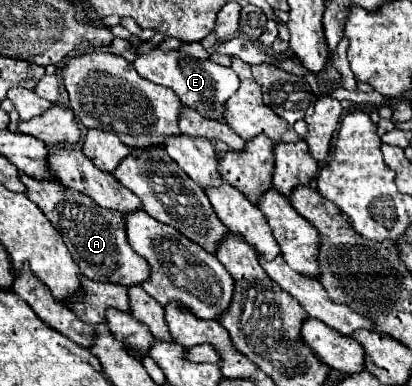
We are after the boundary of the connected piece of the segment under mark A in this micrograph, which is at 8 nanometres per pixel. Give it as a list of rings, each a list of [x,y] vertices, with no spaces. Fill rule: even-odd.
[[[20,177],[26,185],[26,195],[38,209],[48,217],[48,221],[60,231],[64,243],[68,245],[74,261],[80,265],[84,277],[102,283],[116,283],[124,287],[142,285],[148,281],[148,261],[140,257],[128,243],[124,215],[98,207],[88,195],[72,191],[60,183],[32,181],[32,177]]]

